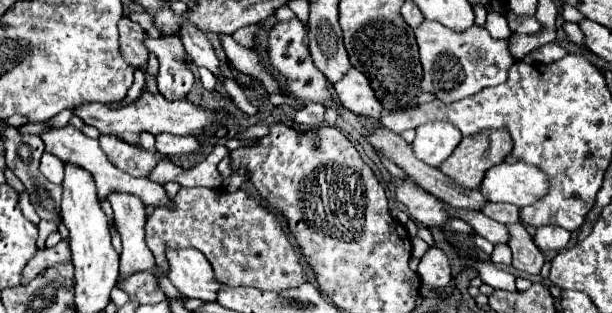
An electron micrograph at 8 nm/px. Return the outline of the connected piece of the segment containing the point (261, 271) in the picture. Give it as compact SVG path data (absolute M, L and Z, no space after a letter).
M182 187L176 195L176 209L154 209L148 217L146 241L164 271L168 269L164 255L166 247L196 247L206 255L214 269L214 277L224 285L252 285L280 291L298 287L306 281L300 257L274 213L244 191L218 195L208 187Z

